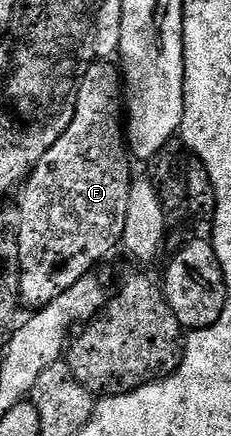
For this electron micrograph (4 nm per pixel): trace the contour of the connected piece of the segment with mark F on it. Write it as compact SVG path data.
M96 61L92 65L92 69L87 75L86 86L83 86L82 100L78 102L75 116L69 125L69 129L65 129L65 133L53 144L49 149L49 153L45 153L45 157L41 157L41 161L35 165L35 170L31 172L23 189L25 191L23 193L23 203L21 202L23 213L23 220L21 221L21 269L23 270L21 293L23 294L24 304L28 308L42 309L57 297L61 297L61 293L65 293L73 285L77 285L77 281L81 281L85 276L92 274L96 270L94 267L115 246L118 248L122 244L123 234L125 233L125 221L129 213L129 197L131 196L131 185L133 182L133 174L131 175L133 159L129 154L125 138L125 88L123 86L123 76L120 68L114 62L112 63L111 61Z

